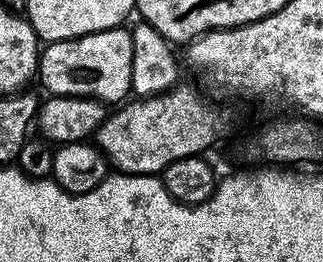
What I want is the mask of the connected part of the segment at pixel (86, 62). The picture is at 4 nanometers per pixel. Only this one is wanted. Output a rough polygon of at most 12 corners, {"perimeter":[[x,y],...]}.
{"perimeter":[[132,31],[49,42],[38,82],[52,96],[120,104]]}

